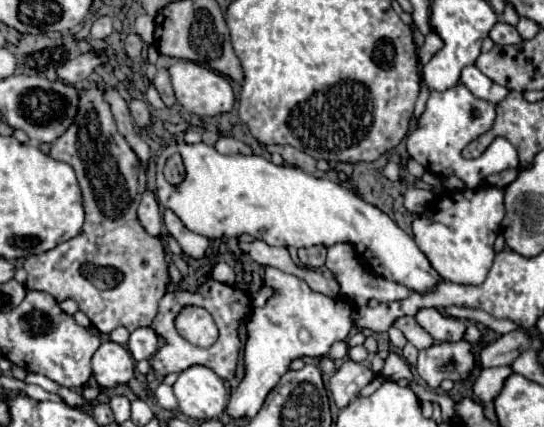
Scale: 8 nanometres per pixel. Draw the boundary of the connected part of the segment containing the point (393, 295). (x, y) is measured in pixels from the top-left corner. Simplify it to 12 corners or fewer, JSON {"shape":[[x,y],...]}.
{"shape":[[349,243],[327,251],[341,299],[357,307],[391,303],[407,287],[367,271]]}

